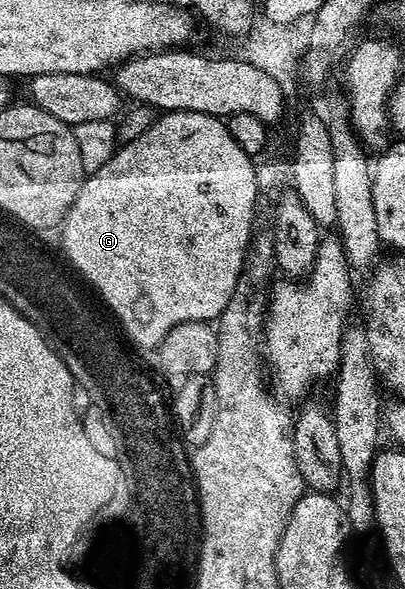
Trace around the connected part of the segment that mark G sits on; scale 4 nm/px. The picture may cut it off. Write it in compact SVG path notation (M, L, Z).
M172 110L169 112L162 112L157 115L155 122L148 128L143 135L137 135L130 141L123 141L119 145L118 149L114 151L114 155L108 160L108 164L104 164L104 168L100 168L94 174L86 174L80 192L76 196L76 200L72 204L72 208L68 208L65 218L60 223L60 231L62 230L62 250L65 261L69 263L71 267L89 285L92 287L95 294L106 303L111 314L118 319L123 331L128 335L129 341L133 343L135 347L138 346L150 346L150 348L156 348L164 340L164 336L168 336L168 332L172 328L176 328L180 324L185 322L208 322L213 323L217 319L218 315L222 313L222 310L228 304L228 300L234 295L234 289L236 288L236 280L240 276L242 271L242 265L246 259L246 249L250 247L250 239L255 233L256 227L254 227L254 205L260 202L260 195L258 192L258 185L256 184L256 162L251 155L244 152L244 148L240 148L240 144L236 144L236 140L232 140L232 132L229 125L223 119L214 118L211 114L205 114L204 112L188 112L187 110Z

